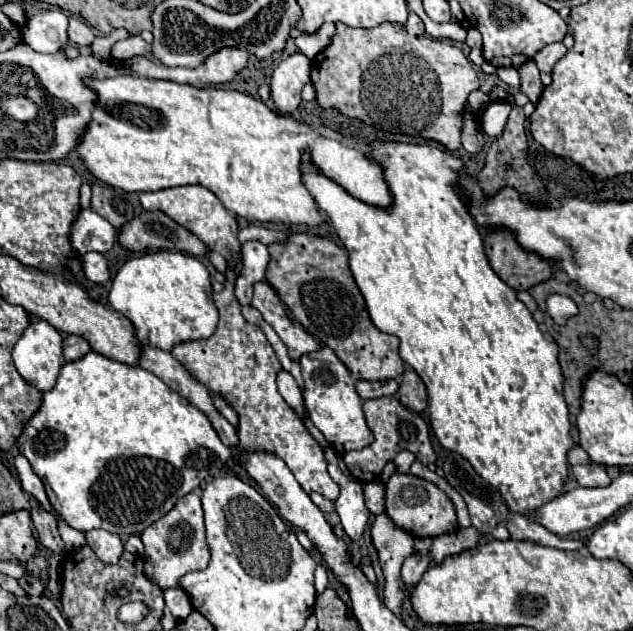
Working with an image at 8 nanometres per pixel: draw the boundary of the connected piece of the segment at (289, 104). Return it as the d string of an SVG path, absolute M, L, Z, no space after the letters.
M295 53L281 61L271 75L271 111L291 117L301 105L301 89L309 81L311 61L303 53Z

